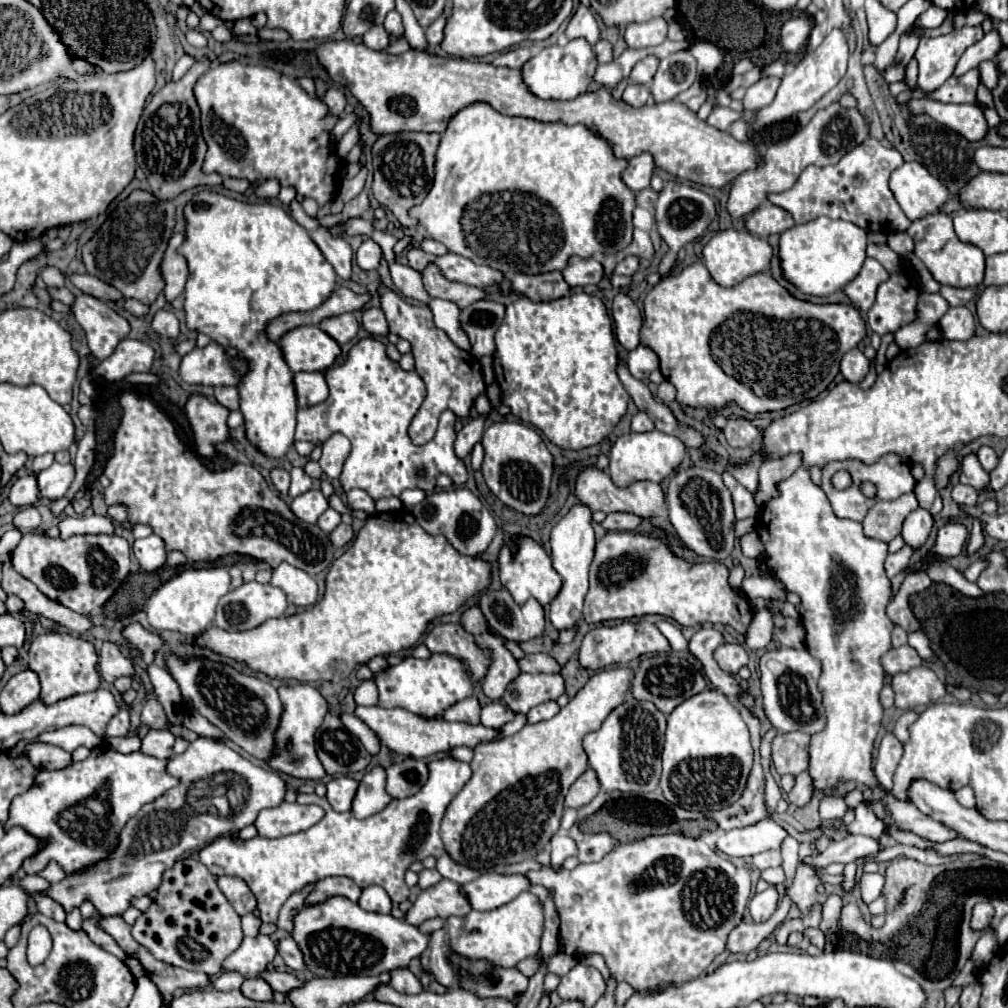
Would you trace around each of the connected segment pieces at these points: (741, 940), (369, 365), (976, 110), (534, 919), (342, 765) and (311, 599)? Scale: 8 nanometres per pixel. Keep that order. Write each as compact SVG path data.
M784 897L776 909L776 913L764 921L764 923L754 923L754 921L748 921L748 923L740 923L730 935L728 935L728 949L732 953L744 953L748 955L750 951L758 949L758 945L768 939L772 935L772 931L786 921L786 915L788 915L788 909L790 909L790 899Z
M374 337L358 341L348 351L346 363L326 371L326 383L330 387L326 401L308 409L298 409L296 439L324 443L336 431L350 439L352 451L340 475L344 491L360 487L370 493L372 499L400 495L404 489L414 487L430 493L438 473L446 473L456 487L466 483L464 461L454 453L456 415L452 411L440 415L440 425L432 441L424 445L412 443L408 427L422 405L424 383L416 371L402 371L398 363L390 361L382 341Z
M912 99L910 101L912 113L928 113L938 123L958 131L968 141L980 141L988 133L988 123L984 119L984 111L976 105L944 105L938 101L928 99Z
M528 891L494 911L470 911L468 917L448 917L450 949L454 949L454 953L462 953L462 957L470 957L470 961L484 959L502 967L514 967L522 959L536 955L542 929L542 905L538 903L538 897Z
M332 711L326 713L324 723L316 733L316 753L330 775L364 771L372 761L372 755L366 751L360 739L352 735L342 723L340 715Z
M282 563L280 567L274 569L272 585L282 589L288 597L288 603L292 603L292 605L308 607L308 605L316 603L316 597L318 597L316 581L308 573L296 569L288 563Z

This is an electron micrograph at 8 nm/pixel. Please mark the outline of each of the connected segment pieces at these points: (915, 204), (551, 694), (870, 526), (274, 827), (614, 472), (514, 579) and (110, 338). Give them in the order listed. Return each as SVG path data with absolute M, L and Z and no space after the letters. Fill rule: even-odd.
M916 161L904 163L892 173L890 189L906 217L912 221L936 213L950 199L942 181Z
M520 673L502 695L502 701L514 713L528 713L534 705L540 705L550 699L558 699L564 693L564 677L562 675L530 675Z
M906 493L894 501L876 501L874 507L868 511L864 523L864 533L868 537L880 539L890 543L894 537L900 535L902 521L918 509L916 493Z
M278 805L274 809L262 809L256 819L260 837L276 839L290 833L300 833L318 823L324 817L324 809L318 805Z
M658 429L646 431L646 433L628 433L616 439L616 443L610 449L610 467L608 473L618 487L632 485L634 481L654 481L660 483L664 477L668 477L684 459L686 447L678 437L660 433Z
M514 535L502 543L498 551L498 573L500 573L502 585L510 591L510 595L518 605L524 605L530 597L546 605L558 595L562 587L562 579L552 567L550 555L544 551L540 543L536 543L532 537L526 537L526 535Z
M90 295L76 297L72 311L88 337L90 351L98 361L110 357L118 341L126 339L130 333L130 323L96 297Z

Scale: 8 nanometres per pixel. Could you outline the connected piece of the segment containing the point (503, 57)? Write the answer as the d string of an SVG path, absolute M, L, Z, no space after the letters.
M516 47L512 51L500 53L492 65L496 67L512 67L512 69L520 69L526 61L530 59L530 51L526 47Z

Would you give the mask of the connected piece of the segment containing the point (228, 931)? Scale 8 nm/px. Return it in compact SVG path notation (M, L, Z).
M190 857L166 869L162 885L156 891L158 895L148 911L144 911L132 925L132 937L156 959L168 965L200 971L210 977L218 975L222 971L222 961L242 943L242 929L240 915L234 913L232 905L218 889L216 877L206 865Z

